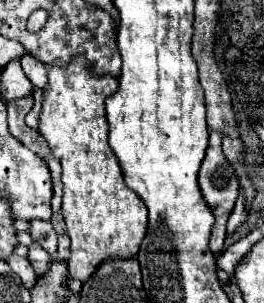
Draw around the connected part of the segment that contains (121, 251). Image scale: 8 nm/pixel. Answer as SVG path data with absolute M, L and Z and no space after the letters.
M73 59L69 65L49 67L49 85L43 91L43 111L39 117L39 133L45 137L51 153L59 159L63 167L63 219L67 223L67 235L71 239L71 259L69 259L69 279L87 281L93 271L107 259L131 259L137 255L139 245L147 233L147 207L141 199L125 185L123 173L117 157L107 143L107 119L105 119L105 99L117 93L117 79L111 75L97 77L87 69L83 59Z

